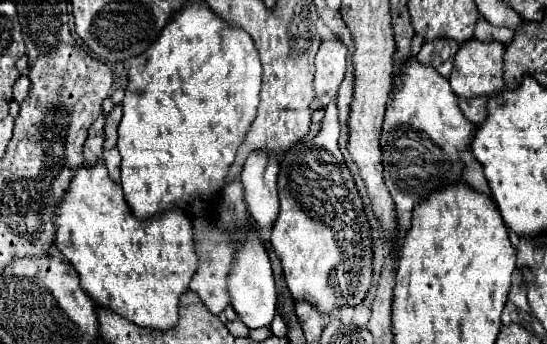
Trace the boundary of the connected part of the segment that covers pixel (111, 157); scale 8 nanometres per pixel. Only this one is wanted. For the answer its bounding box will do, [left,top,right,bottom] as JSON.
[103,147,121,183]

